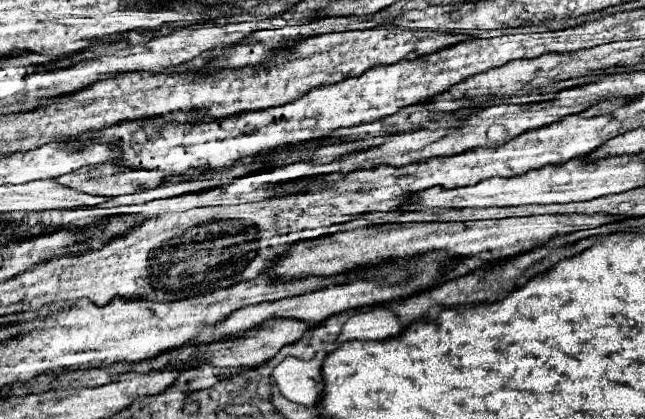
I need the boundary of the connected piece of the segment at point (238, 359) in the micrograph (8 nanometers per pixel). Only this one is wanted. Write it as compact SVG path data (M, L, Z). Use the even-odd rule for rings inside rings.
M292 318L268 320L268 322L246 331L242 338L228 338L224 342L214 342L210 345L208 354L204 354L202 362L208 362L212 366L226 366L226 368L242 368L242 366L252 368L252 366L258 366L260 362L270 360L282 346L298 342L308 330L310 328L302 320L292 320Z

